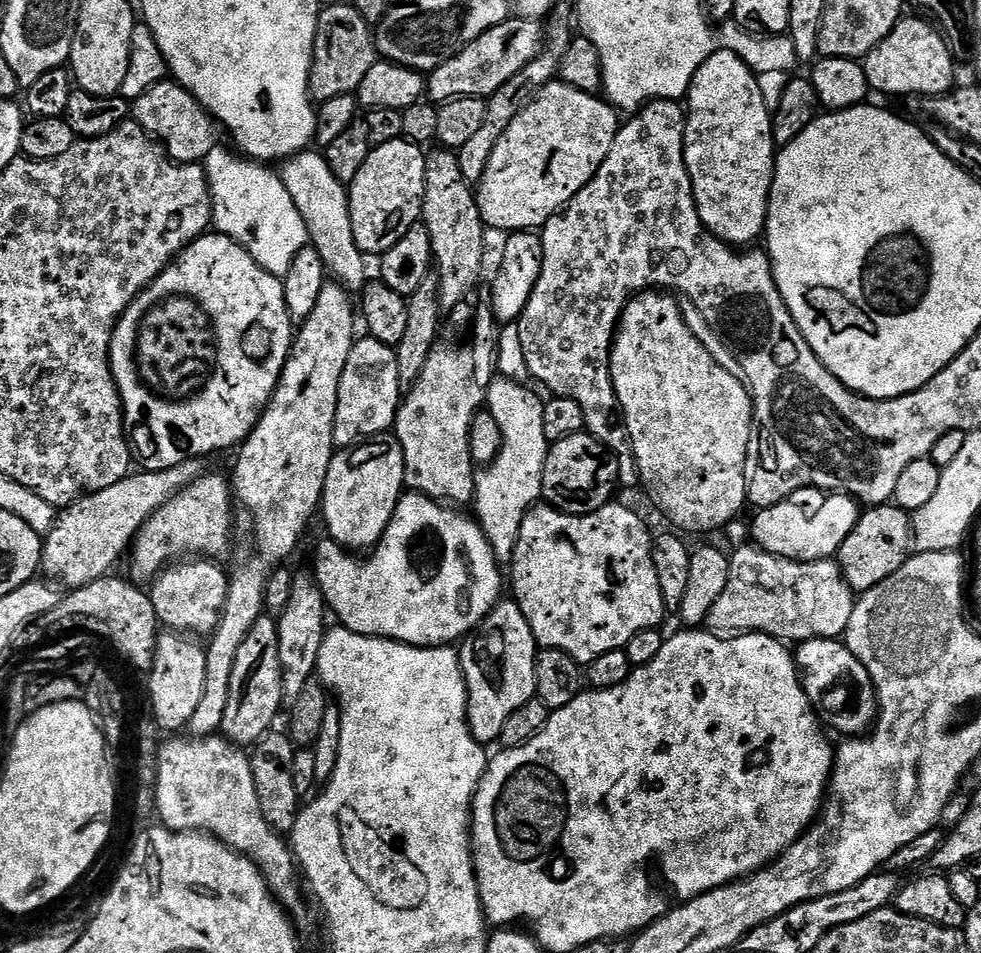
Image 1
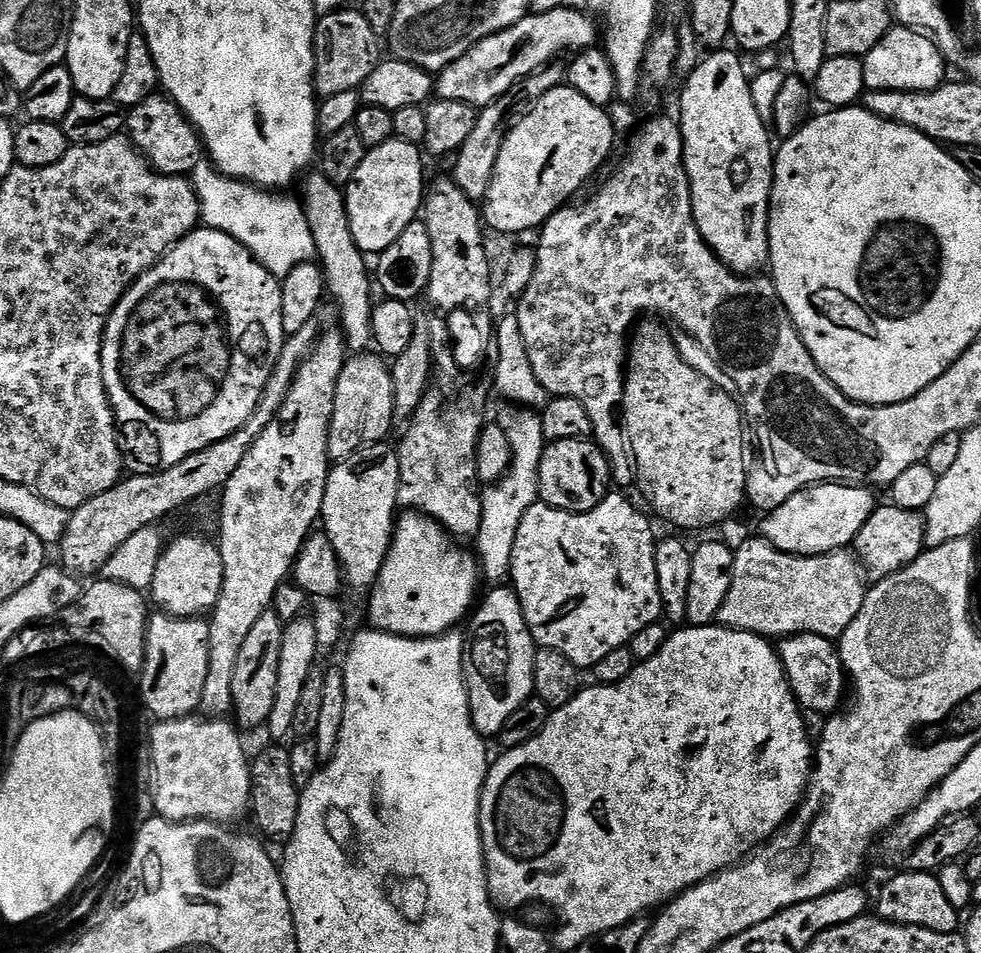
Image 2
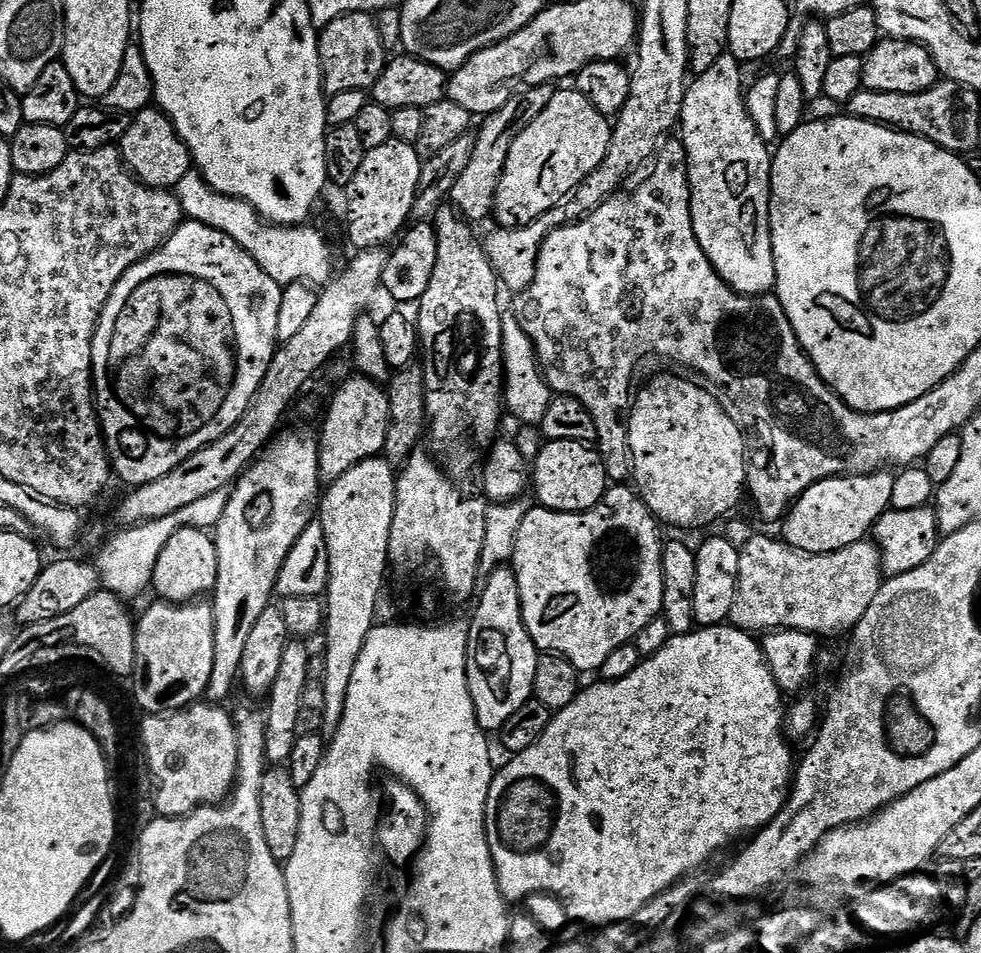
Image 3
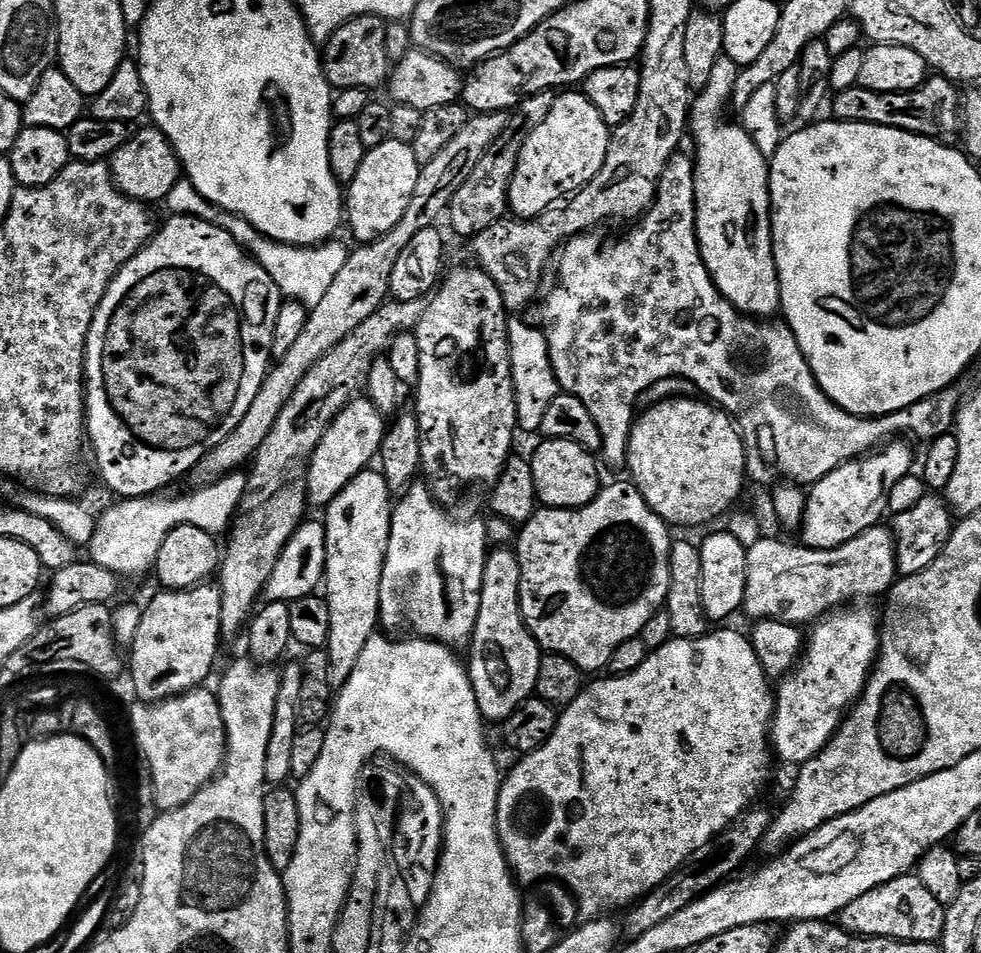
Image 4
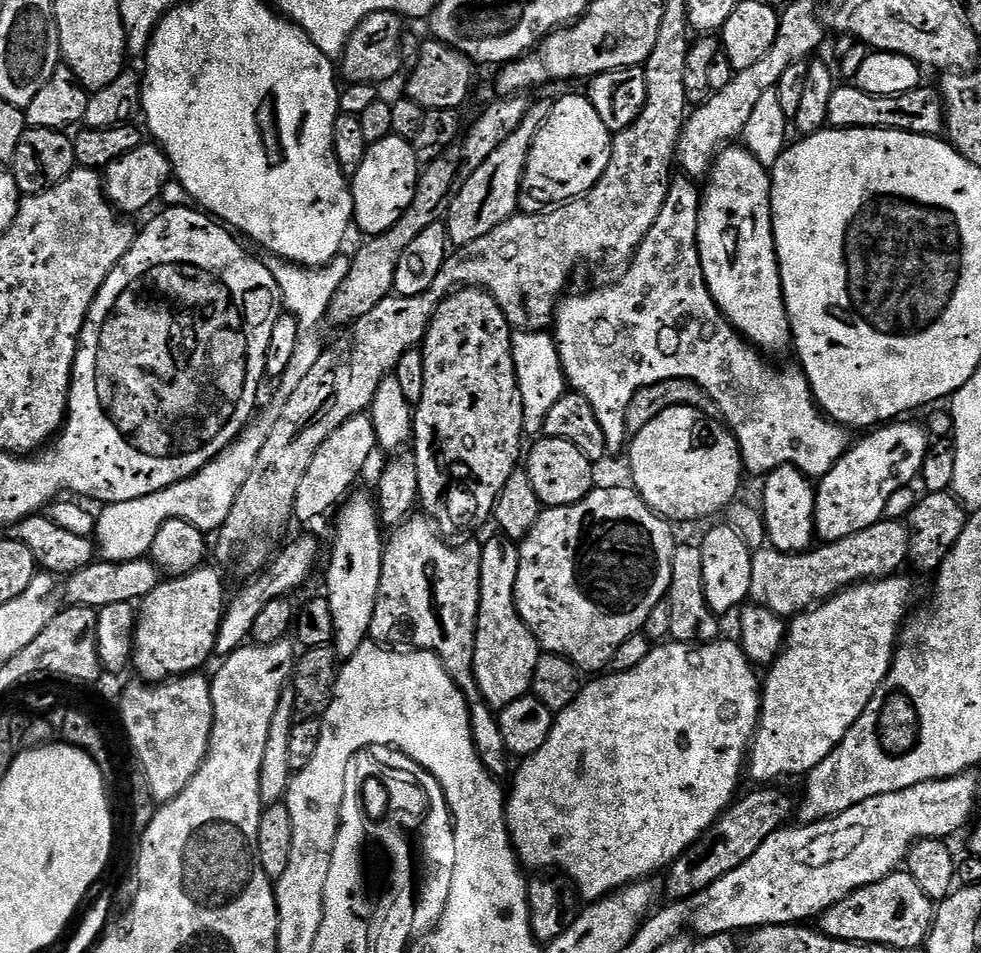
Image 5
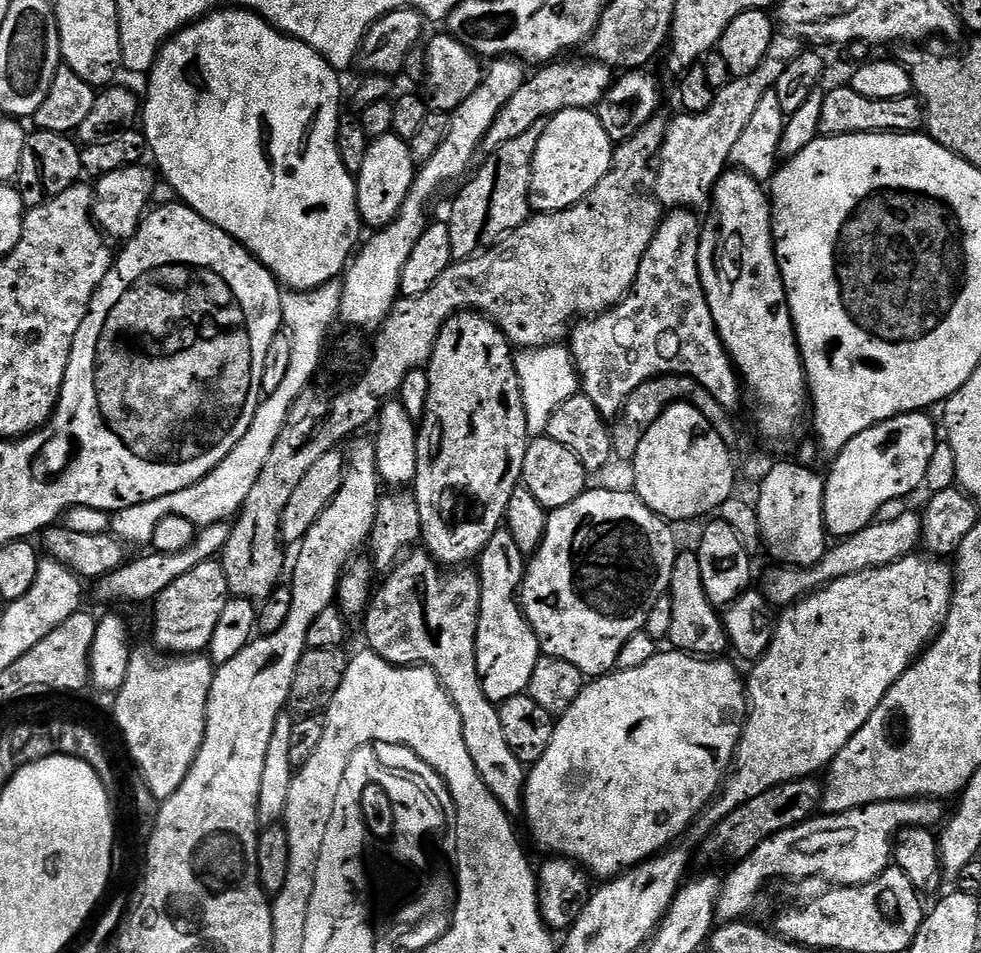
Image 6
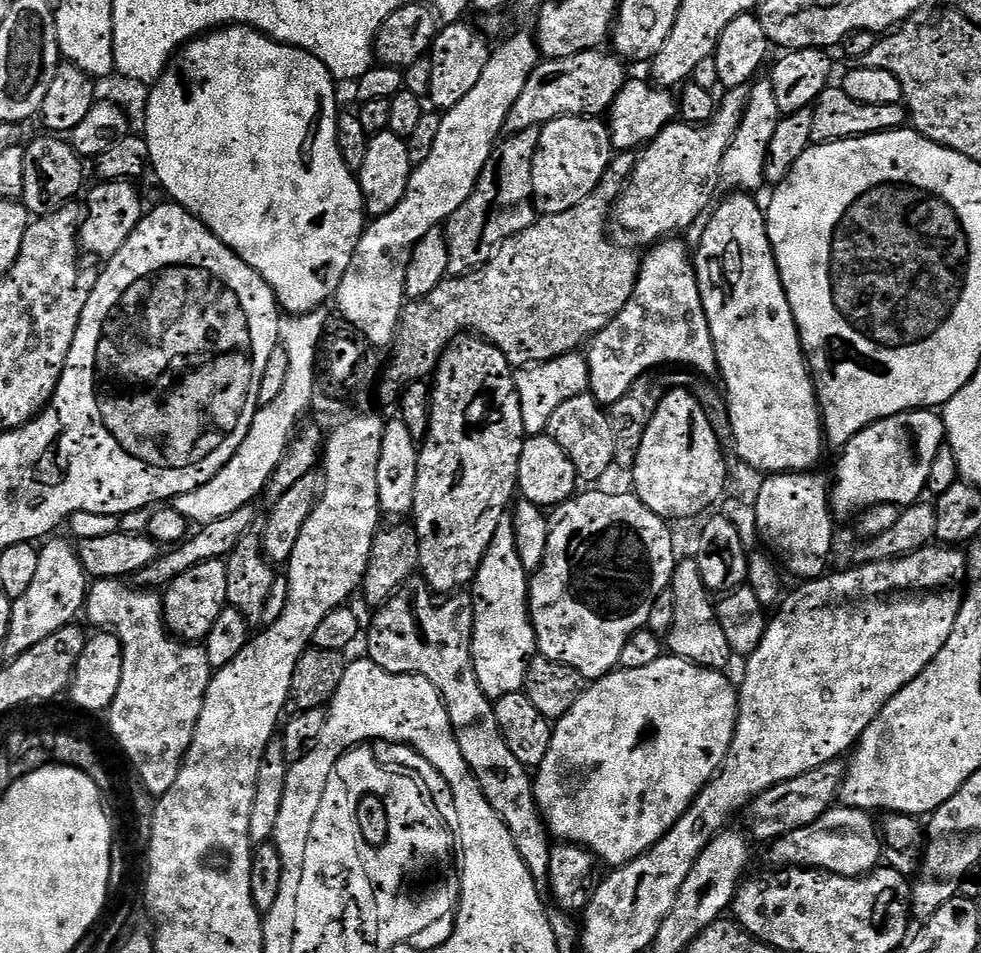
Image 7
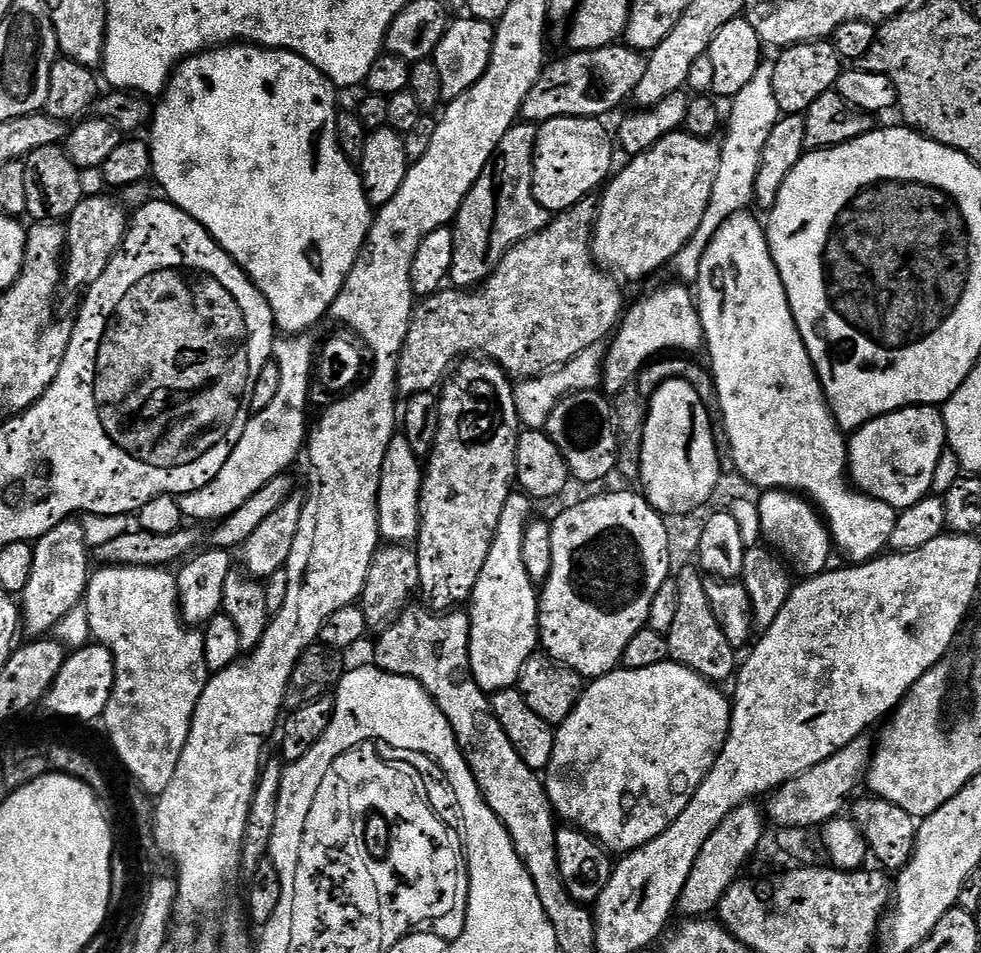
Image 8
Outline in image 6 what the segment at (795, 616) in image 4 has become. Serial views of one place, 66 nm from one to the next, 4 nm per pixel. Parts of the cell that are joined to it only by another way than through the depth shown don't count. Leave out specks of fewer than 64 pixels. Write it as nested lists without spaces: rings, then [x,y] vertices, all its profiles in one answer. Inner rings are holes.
[[[905,510],[902,518],[880,518],[867,524],[858,534],[841,539],[833,543],[827,549],[823,558],[809,568],[797,568],[787,566],[772,566],[768,577],[764,580],[762,591],[768,598],[769,605],[787,606],[803,600],[812,592],[825,588],[830,582],[838,578],[846,578],[850,574],[858,574],[867,568],[884,568],[895,560],[901,560],[903,556],[913,555],[921,543],[922,516],[919,511]],[[836,544],[836,545],[834,545]]]

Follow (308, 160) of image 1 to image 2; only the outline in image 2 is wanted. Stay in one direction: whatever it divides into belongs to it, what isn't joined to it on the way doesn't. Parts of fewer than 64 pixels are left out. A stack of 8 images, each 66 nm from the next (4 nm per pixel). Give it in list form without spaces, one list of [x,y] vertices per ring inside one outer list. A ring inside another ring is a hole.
[[[323,174],[315,175],[309,175],[303,181],[304,196],[302,195],[302,207],[310,222],[310,234],[314,234],[315,259],[320,269],[324,271],[327,291],[331,295],[332,292],[336,295],[336,304],[340,307],[339,327],[344,333],[347,351],[352,354],[364,354],[374,344],[372,339],[374,284],[370,279],[370,268],[369,265],[368,268],[364,265],[365,253],[361,252],[354,242],[354,234],[350,234],[343,191],[337,185],[330,183]]]

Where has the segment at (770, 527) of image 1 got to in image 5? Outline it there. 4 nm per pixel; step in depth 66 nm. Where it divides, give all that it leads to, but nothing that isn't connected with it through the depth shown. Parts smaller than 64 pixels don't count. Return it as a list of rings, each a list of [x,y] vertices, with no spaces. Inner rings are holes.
[[[888,422],[875,430],[869,431],[861,444],[853,443],[844,457],[824,476],[819,477],[816,491],[815,535],[821,541],[831,542],[850,538],[850,534],[858,534],[858,530],[866,530],[879,520],[885,519],[890,498],[899,488],[909,487],[920,475],[924,459],[930,447],[930,436],[923,427],[916,424],[900,424],[904,422]]]

